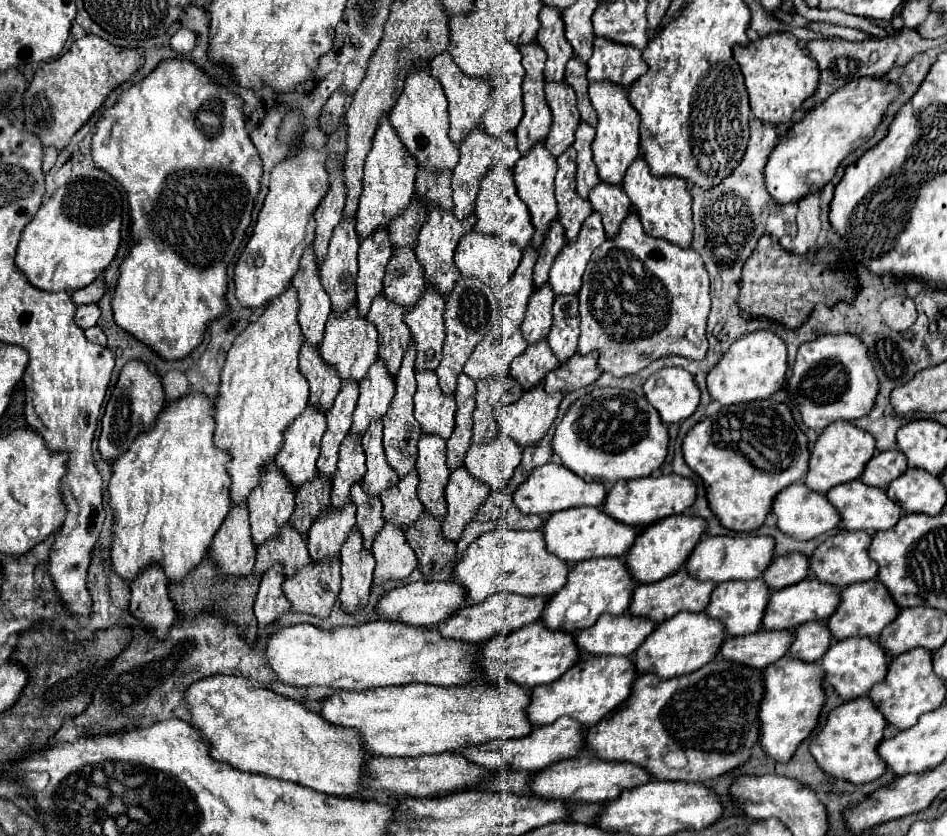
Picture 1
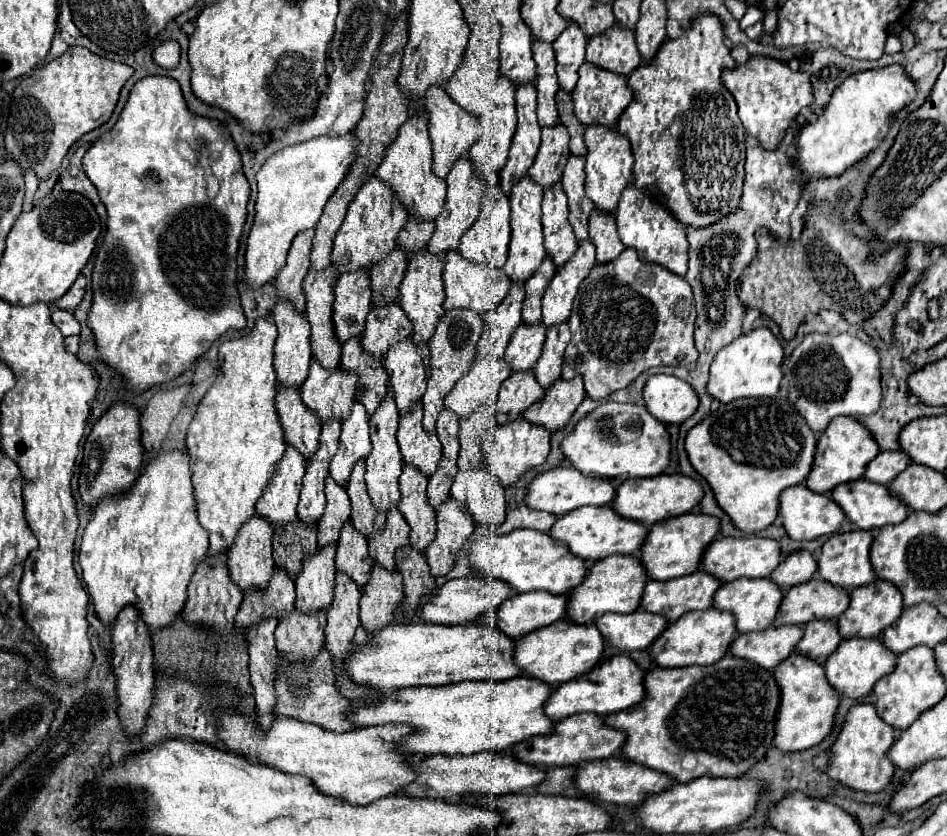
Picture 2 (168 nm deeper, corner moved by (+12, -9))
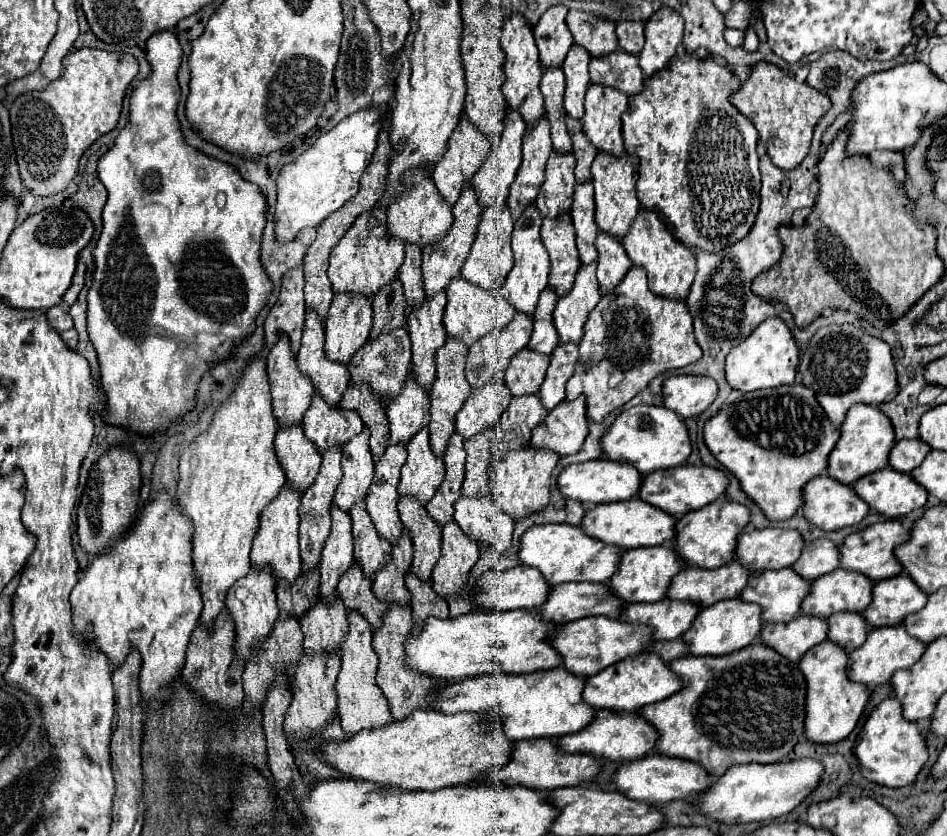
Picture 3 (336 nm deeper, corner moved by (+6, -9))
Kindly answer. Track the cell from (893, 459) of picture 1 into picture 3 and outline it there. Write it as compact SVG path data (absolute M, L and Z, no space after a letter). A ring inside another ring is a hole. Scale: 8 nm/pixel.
M900 440L894 444L894 448L890 452L888 466L894 468L896 472L910 474L914 468L918 468L922 464L922 460L926 458L928 452L930 452L930 448L922 440Z

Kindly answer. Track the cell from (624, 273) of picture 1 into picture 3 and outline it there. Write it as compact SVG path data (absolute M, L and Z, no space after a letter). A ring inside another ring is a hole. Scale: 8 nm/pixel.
M630 268L614 292L602 294L584 324L584 336L578 348L580 358L566 384L566 400L584 394L588 406L586 414L596 422L634 398L658 374L702 358L688 304L684 300L662 300L654 296L654 292L646 288L646 272L640 268Z

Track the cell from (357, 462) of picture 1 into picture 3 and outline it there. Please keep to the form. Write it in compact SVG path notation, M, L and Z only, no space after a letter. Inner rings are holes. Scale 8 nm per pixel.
M332 506L332 532L324 542L320 560L320 596L322 600L332 600L336 594L336 584L340 574L350 568L354 560L352 548L352 518L348 512Z

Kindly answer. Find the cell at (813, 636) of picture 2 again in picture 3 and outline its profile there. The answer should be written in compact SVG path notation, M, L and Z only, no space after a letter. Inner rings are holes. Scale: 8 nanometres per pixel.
M836 612L828 618L828 640L840 648L852 652L858 648L868 634L868 624L860 614L854 612Z

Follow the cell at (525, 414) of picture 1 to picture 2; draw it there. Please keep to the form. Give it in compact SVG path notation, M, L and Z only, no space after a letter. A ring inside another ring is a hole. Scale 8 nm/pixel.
M524 418L514 420L512 424L506 424L504 428L492 428L492 432L486 432L484 436L484 462L504 488L512 486L528 470L544 464L548 454L550 454L548 432L544 432L544 428L536 428L534 424L528 424L528 420Z

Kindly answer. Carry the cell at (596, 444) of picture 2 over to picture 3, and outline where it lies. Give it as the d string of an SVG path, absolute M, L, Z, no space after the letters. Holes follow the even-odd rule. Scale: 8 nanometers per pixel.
M632 406L632 410L624 410L616 416L614 424L600 438L600 448L606 460L624 462L638 468L640 474L650 474L656 470L674 468L686 462L690 456L690 440L686 424L664 406Z

